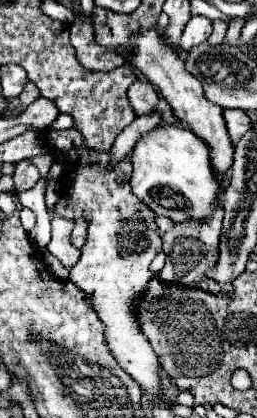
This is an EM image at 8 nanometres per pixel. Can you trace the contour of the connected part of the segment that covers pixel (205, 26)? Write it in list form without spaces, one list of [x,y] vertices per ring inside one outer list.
[[[192,16],[182,32],[180,46],[188,52],[192,46],[198,46],[200,42],[206,42],[212,34],[212,22],[204,16]]]

